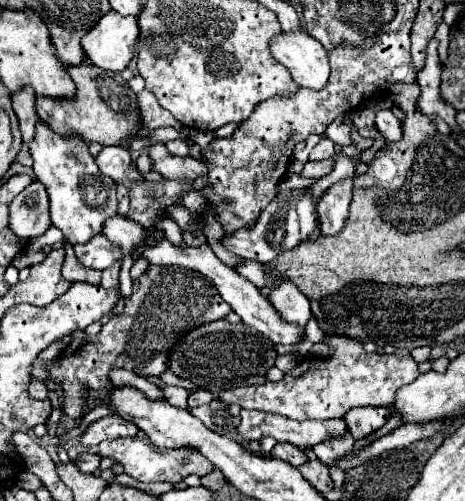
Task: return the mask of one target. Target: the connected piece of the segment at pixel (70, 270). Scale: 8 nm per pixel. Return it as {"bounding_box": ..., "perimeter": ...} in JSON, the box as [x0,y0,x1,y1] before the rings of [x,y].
{"bounding_box":[62,240,101,284],"perimeter":[[[63,240],[62,246],[66,253],[65,266],[63,266],[63,278],[65,280],[69,280],[69,282],[89,282],[89,284],[101,282],[101,272],[81,266],[81,262],[73,254],[72,245],[67,240]]]}

